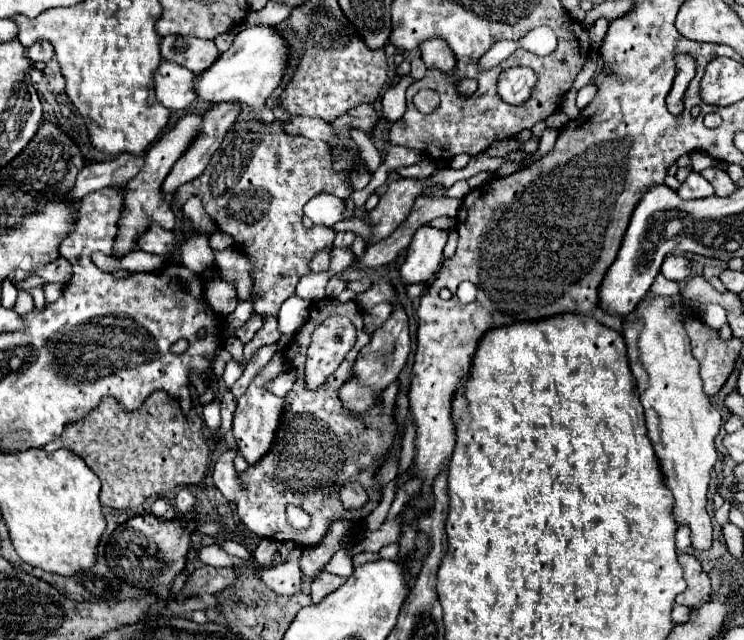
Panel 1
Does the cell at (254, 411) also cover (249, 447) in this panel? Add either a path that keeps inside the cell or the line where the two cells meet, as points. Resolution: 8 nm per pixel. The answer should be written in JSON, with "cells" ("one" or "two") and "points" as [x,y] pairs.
{"cells":"one","points":[[250,432],[250,442]]}

